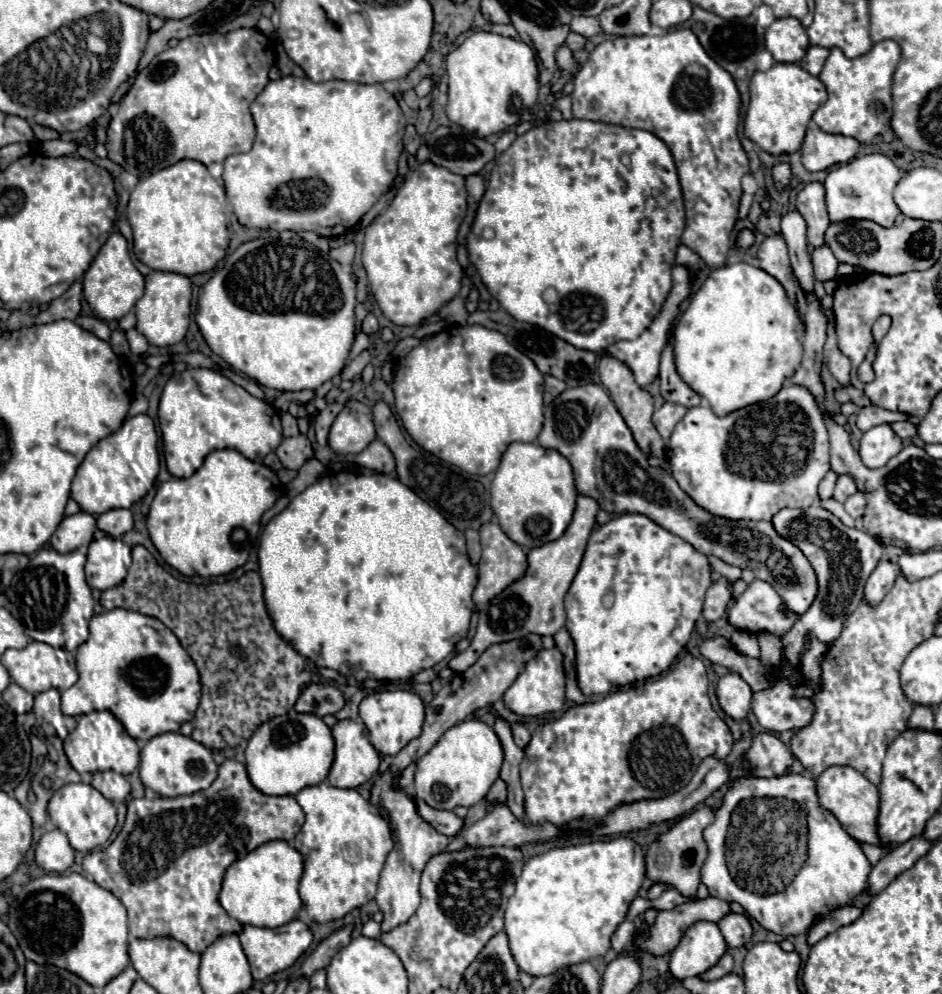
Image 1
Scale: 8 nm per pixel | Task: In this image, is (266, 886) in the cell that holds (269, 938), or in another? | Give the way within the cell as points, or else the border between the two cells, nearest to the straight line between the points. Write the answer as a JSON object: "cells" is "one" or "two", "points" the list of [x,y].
{"cells":"two","points":[[243,926],[253,925],[256,927],[263,928],[278,928],[284,926],[284,923],[292,921],[292,919],[297,919],[301,917]]}

